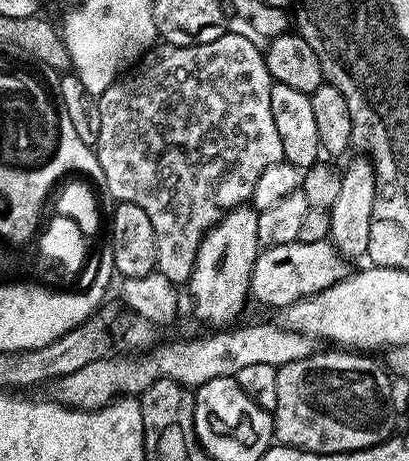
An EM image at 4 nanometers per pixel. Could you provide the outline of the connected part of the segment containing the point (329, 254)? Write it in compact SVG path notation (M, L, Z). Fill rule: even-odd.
M327 240L308 244L275 245L260 251L251 275L250 295L259 304L268 304L272 310L288 308L293 302L317 294L349 275L349 264Z

